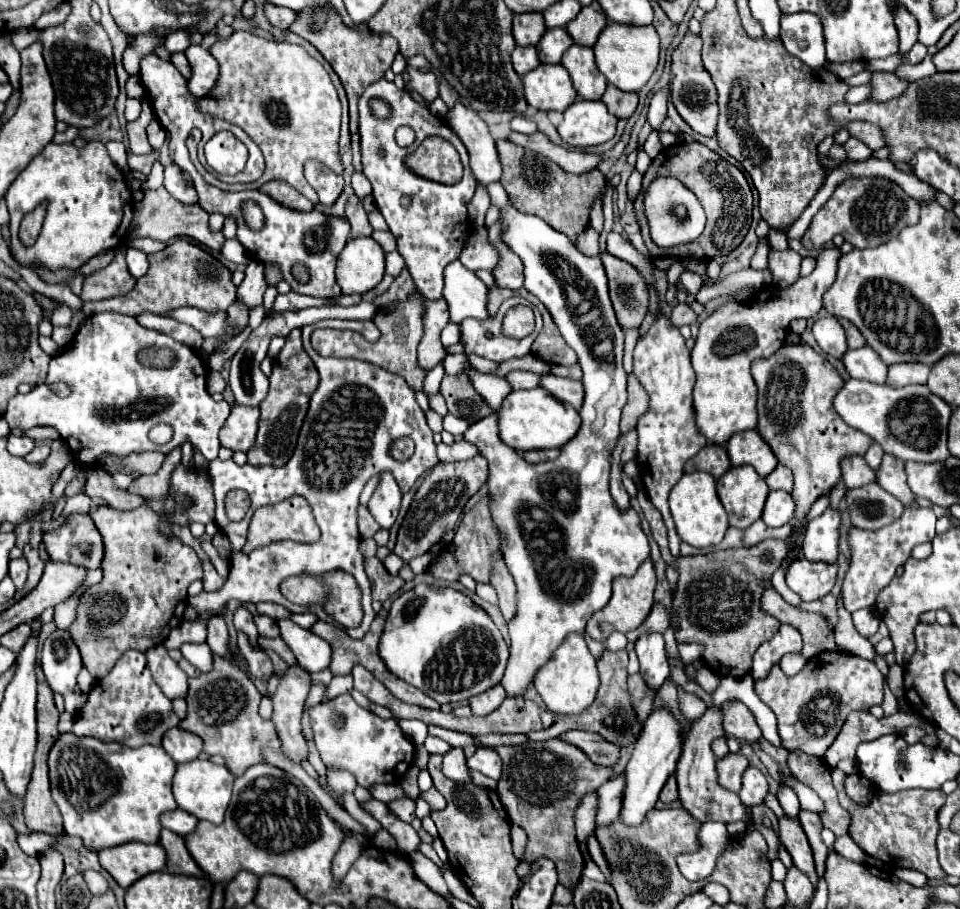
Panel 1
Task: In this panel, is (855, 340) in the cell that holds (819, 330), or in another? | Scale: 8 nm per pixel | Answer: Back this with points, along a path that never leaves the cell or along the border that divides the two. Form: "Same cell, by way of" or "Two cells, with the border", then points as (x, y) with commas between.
Two cells, with the border (839, 319), (841, 325), (844, 327), (847, 336), (847, 343), (849, 349)

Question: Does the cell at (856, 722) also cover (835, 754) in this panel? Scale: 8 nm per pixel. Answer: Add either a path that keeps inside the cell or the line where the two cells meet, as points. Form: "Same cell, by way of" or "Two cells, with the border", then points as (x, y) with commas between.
Same cell, by way of (834, 754)

